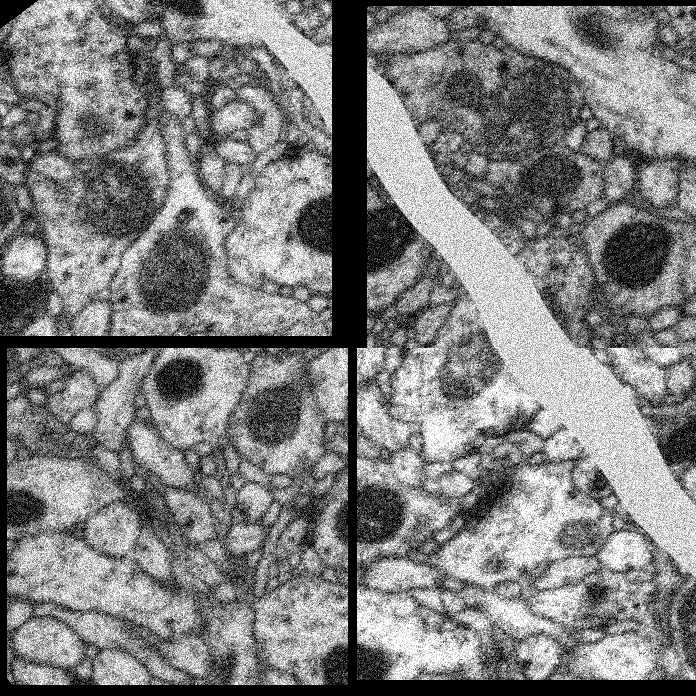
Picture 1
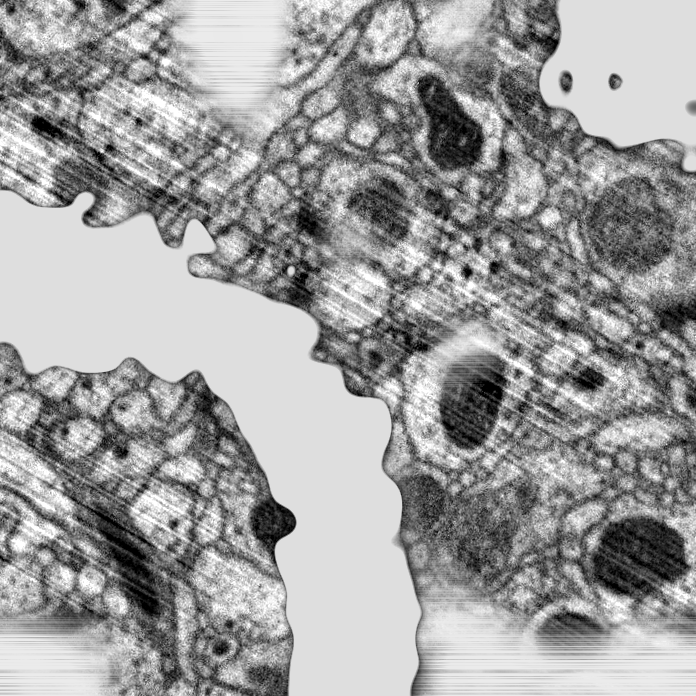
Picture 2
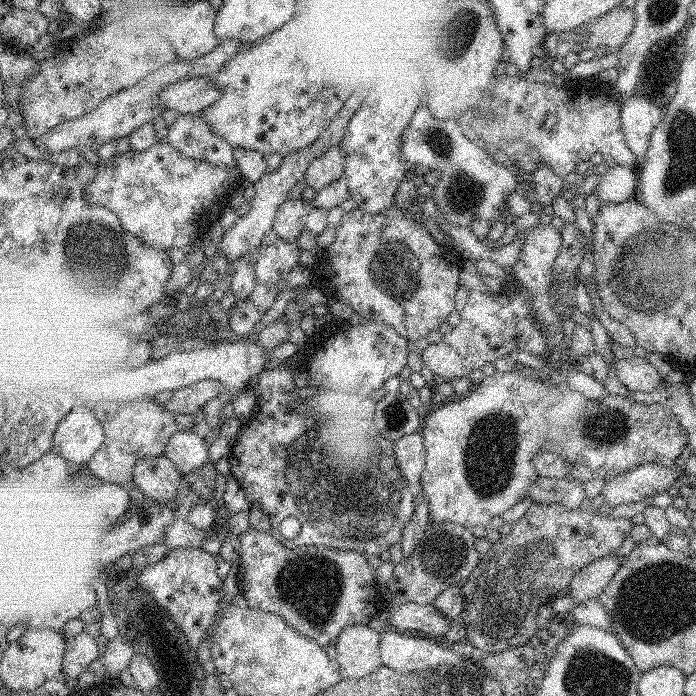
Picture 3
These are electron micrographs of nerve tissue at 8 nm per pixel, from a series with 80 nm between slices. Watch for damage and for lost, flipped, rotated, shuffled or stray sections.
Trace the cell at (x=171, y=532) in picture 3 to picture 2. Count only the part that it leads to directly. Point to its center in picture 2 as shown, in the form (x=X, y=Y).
(x=187, y=468)

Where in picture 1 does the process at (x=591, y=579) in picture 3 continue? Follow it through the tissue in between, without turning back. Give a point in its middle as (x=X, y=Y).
(x=413, y=29)

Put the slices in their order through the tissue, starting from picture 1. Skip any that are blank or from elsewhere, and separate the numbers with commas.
1, 2, 3

